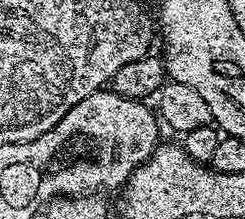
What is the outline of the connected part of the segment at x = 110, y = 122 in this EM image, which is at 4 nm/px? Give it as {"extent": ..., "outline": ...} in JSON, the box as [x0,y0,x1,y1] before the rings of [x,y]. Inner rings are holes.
{"extent":[32,92,160,163],"outline":[[[113,92],[93,94],[84,100],[80,100],[80,104],[72,107],[52,129],[44,132],[44,136],[40,136],[36,141],[32,142],[32,148],[38,148],[38,160],[44,162],[58,150],[58,146],[66,138],[70,138],[74,132],[78,132],[82,128],[82,132],[86,132],[88,138],[94,138],[96,144],[106,142],[108,146],[122,146],[122,154],[130,154],[130,146],[134,146],[134,159],[142,163],[149,157],[151,150],[159,141],[158,126],[160,127],[155,111],[151,107],[150,111],[145,106],[146,104],[142,100],[121,98]]]}

